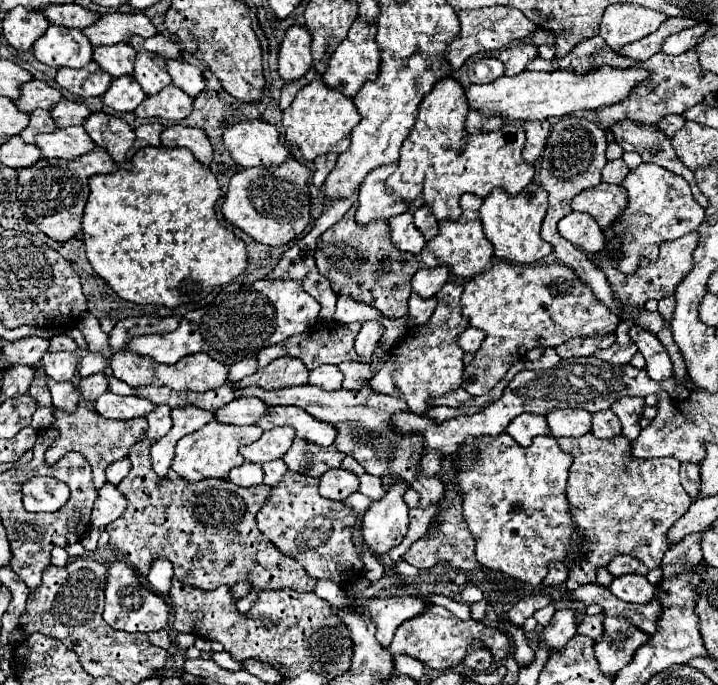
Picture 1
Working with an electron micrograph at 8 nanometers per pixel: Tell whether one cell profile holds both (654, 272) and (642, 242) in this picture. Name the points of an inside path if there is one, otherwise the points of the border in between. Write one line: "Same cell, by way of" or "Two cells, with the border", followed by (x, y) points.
Two cells, with the border (625, 273), (627, 275), (636, 273), (639, 265), (644, 260), (647, 260), (648, 263), (656, 263), (659, 256), (659, 247), (664, 242), (672, 241)

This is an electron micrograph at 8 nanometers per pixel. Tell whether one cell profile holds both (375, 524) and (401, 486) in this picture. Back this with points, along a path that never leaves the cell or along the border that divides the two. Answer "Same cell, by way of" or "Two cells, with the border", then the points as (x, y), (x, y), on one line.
Same cell, by way of (382, 510)

